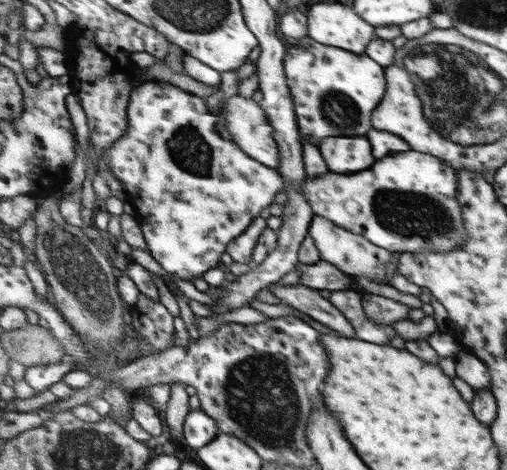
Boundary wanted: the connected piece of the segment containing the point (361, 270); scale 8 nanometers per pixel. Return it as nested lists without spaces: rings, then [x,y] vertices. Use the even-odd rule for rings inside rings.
[[[314,215],[309,226],[309,235],[315,239],[322,260],[336,265],[350,276],[367,279],[375,277],[375,280],[379,280],[381,284],[388,284],[399,271],[398,265],[393,263],[393,252],[374,245],[363,235],[356,235],[346,228],[337,226],[325,217]]]

